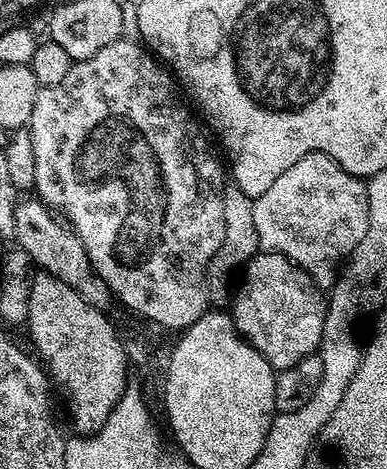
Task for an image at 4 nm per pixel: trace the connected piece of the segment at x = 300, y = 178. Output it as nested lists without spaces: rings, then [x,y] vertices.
[[[308,153],[303,155],[303,159],[299,159],[299,163],[295,163],[295,167],[287,167],[287,171],[283,171],[283,175],[279,175],[279,179],[275,179],[275,183],[271,183],[271,187],[267,187],[267,191],[263,191],[263,195],[253,198],[253,218],[255,219],[255,231],[259,231],[259,243],[264,252],[278,253],[287,259],[291,259],[300,269],[307,271],[307,275],[311,275],[311,279],[316,283],[318,289],[329,291],[337,282],[343,268],[343,262],[353,254],[355,247],[363,239],[363,235],[367,235],[367,227],[369,226],[369,187],[362,178],[343,171],[343,167],[339,167],[339,163],[335,163],[335,159],[331,159],[327,154]]]

